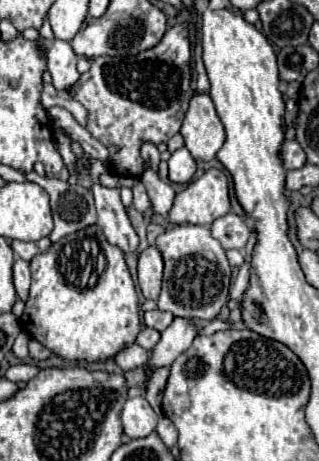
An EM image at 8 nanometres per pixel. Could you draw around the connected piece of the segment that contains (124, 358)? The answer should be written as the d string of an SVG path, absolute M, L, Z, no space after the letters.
M129 344L125 346L125 350L121 350L121 354L113 356L113 362L121 368L121 370L135 370L139 366L143 366L147 370L147 362L149 362L149 352L137 344Z

